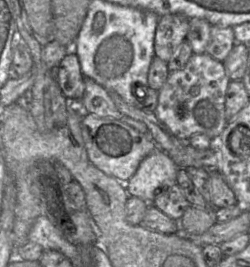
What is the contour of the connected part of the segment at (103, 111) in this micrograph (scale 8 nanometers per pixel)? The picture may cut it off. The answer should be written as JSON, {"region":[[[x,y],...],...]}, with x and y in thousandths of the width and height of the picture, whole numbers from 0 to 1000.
{"region":[[[352,288],[336,292],[336,348],[320,390],[332,419],[400,442],[484,449],[492,434],[460,397],[436,341]]]}

